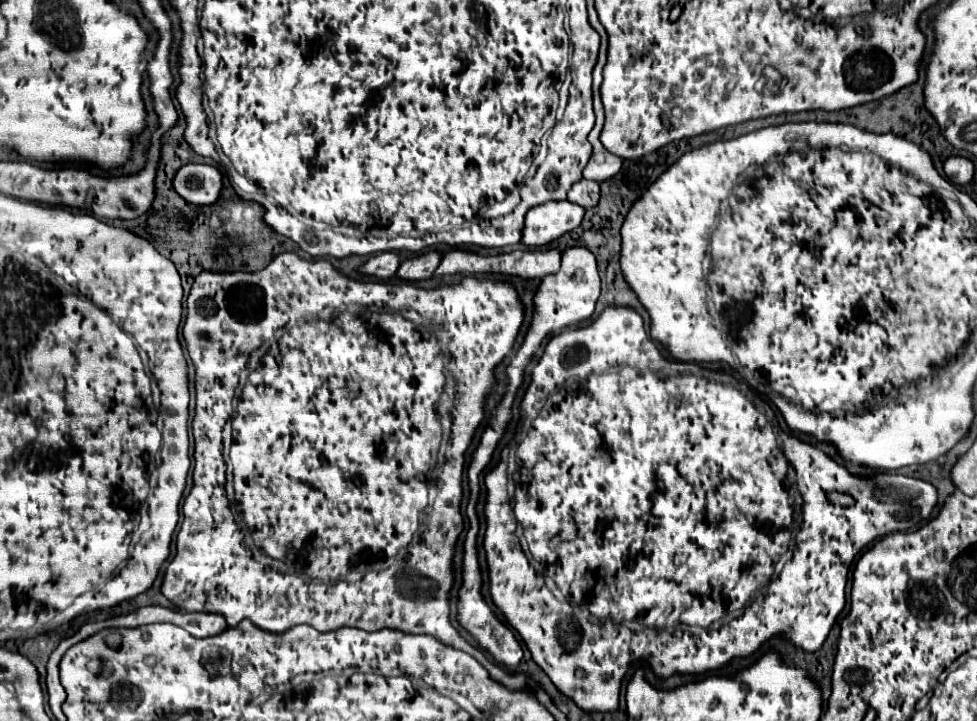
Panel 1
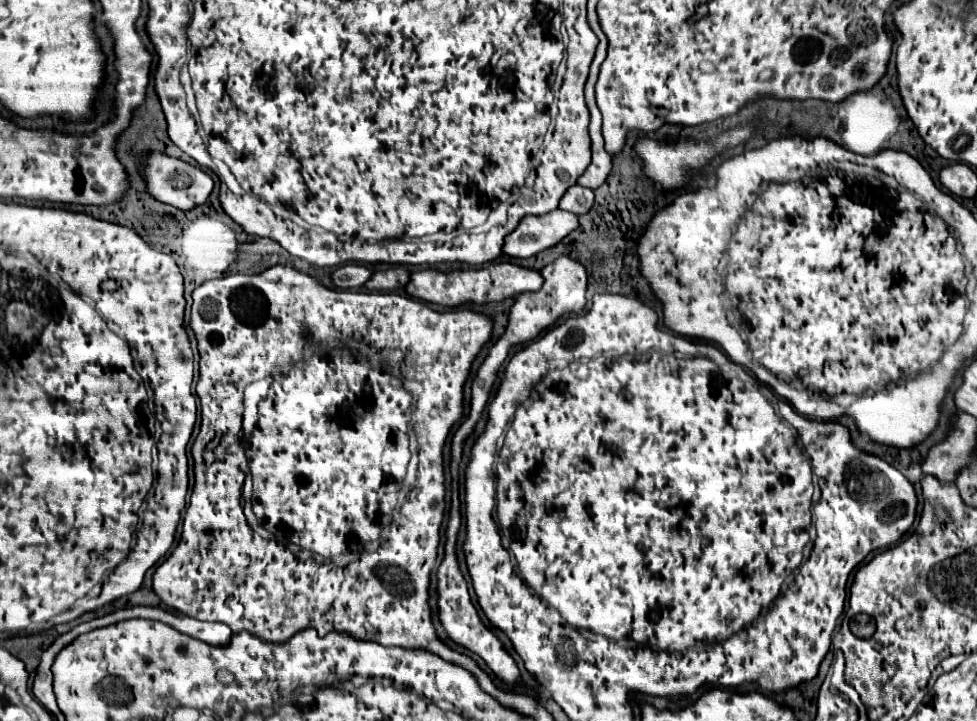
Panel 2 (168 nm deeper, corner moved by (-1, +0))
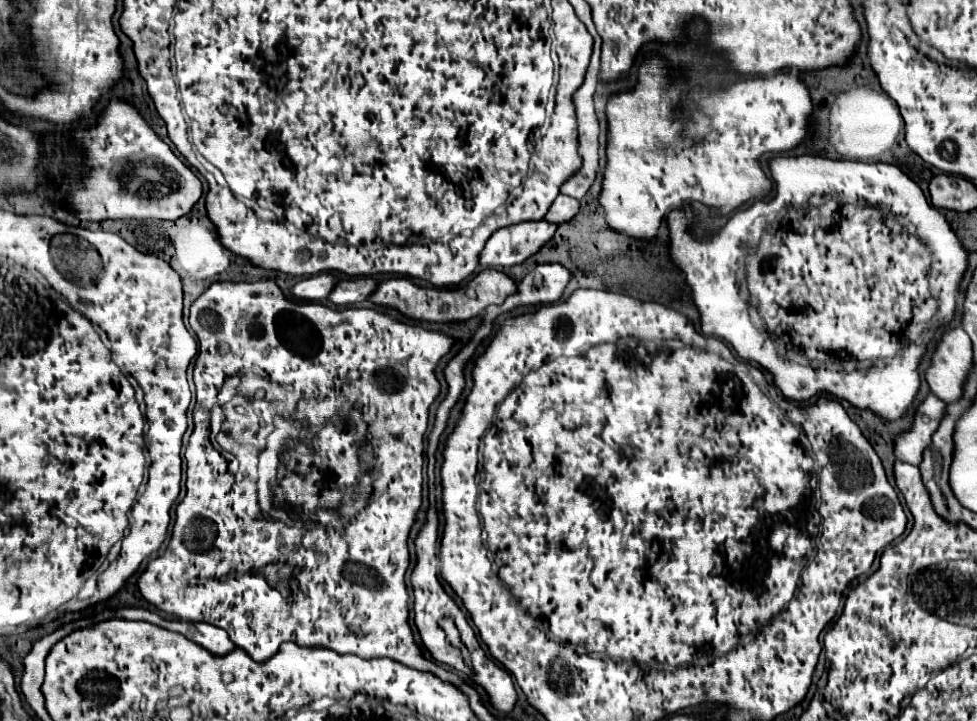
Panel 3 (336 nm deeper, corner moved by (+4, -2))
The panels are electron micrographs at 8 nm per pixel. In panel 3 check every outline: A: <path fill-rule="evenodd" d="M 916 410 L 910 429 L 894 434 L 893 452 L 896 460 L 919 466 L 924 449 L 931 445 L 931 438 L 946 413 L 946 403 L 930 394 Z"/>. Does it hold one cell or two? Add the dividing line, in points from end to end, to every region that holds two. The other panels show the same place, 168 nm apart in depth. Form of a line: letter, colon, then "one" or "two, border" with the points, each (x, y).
A: one

